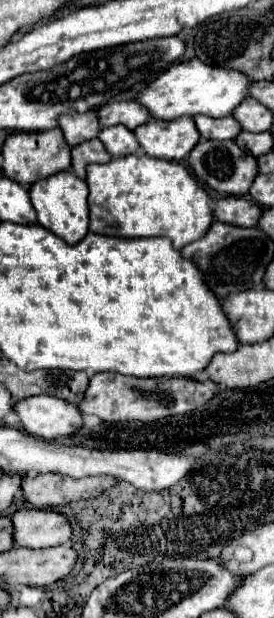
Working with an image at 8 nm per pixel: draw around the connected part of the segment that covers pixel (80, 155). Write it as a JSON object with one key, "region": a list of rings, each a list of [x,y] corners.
{"region":[[[98,138],[86,140],[72,148],[72,172],[78,174],[78,178],[86,178],[86,166],[92,162],[110,162],[112,156],[104,150],[104,144]]]}

